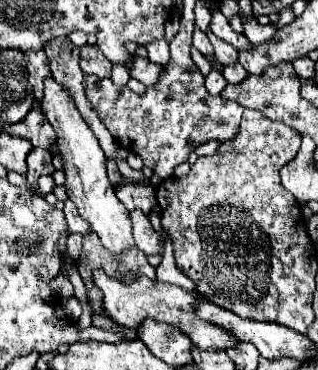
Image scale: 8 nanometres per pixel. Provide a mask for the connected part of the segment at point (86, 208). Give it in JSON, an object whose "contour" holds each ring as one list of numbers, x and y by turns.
{"contour":[[53,77,45,85,45,97,43,97,41,109,57,133,57,145,59,145,61,157,65,161,65,175,67,175,65,187,67,187,69,199,77,205,79,215,91,225,91,231,95,231,99,235,103,247,107,251,111,251,113,255,119,255,125,249,135,247,129,211,115,197,115,187,111,185,111,181,107,179,107,173,105,173,105,161,107,161,105,153,101,151,99,141,95,139,89,125,79,115,69,93]]}

